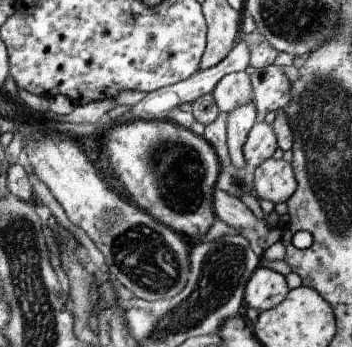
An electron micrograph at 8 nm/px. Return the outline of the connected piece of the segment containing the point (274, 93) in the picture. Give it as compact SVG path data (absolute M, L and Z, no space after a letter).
M268 65L256 68L250 75L253 88L251 100L257 110L257 121L264 121L271 111L280 111L290 102L291 82L284 75L281 67Z

